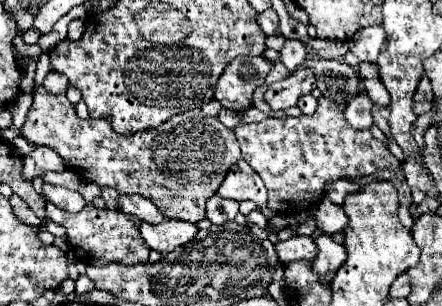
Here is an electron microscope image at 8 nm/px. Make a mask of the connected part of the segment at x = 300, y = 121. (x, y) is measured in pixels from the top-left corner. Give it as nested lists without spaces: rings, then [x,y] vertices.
[[[319,98],[319,106],[315,110],[315,114],[311,116],[299,116],[299,118],[267,118],[259,123],[239,124],[235,126],[235,136],[239,140],[241,146],[241,156],[243,160],[263,178],[267,192],[269,192],[269,200],[267,200],[267,208],[271,208],[275,214],[295,214],[303,208],[311,208],[305,204],[317,202],[319,196],[323,194],[323,186],[327,182],[339,180],[343,176],[349,178],[361,178],[361,176],[369,176],[373,174],[377,168],[391,168],[397,170],[399,160],[389,152],[389,148],[371,136],[371,130],[355,130],[345,114],[337,108],[337,102],[331,102],[327,98]]]

